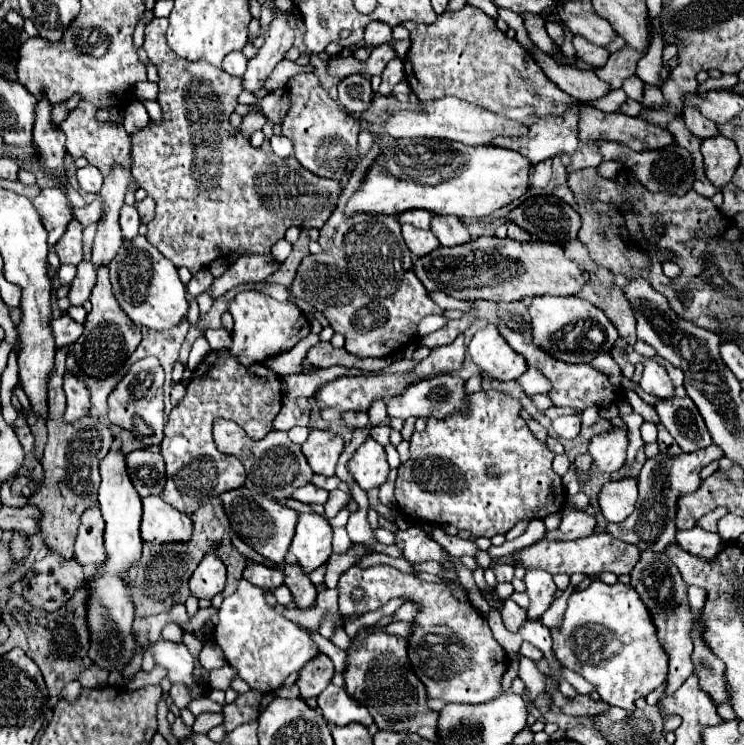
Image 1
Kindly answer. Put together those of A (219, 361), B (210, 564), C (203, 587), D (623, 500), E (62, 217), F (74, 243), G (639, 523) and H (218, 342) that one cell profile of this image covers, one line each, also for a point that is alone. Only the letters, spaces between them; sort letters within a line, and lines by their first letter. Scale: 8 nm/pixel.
A
B C
D
E
F
G
H

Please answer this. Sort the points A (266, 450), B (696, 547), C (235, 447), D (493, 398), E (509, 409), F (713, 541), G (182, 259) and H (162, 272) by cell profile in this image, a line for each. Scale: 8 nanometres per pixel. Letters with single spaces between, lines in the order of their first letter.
A C
B F
D E
G
H

